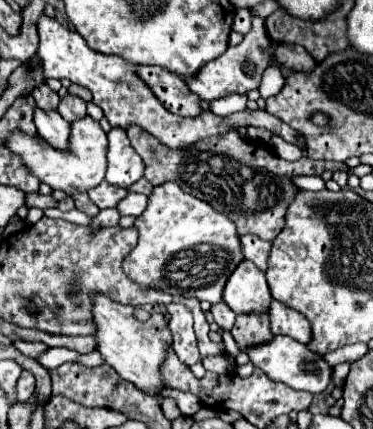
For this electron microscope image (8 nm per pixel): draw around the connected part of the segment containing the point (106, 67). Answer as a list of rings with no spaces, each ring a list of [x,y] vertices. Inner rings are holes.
[[[42,16],[38,22],[38,34],[40,34],[40,46],[38,46],[38,56],[42,58],[44,66],[44,76],[46,78],[68,78],[78,86],[88,88],[94,96],[94,104],[98,104],[104,110],[106,120],[110,122],[112,128],[122,128],[128,130],[132,124],[140,126],[142,130],[150,132],[154,138],[158,138],[160,144],[168,148],[184,148],[194,144],[196,140],[210,138],[210,136],[222,136],[228,134],[230,130],[240,130],[248,126],[262,126],[270,130],[272,134],[284,138],[290,144],[296,144],[298,148],[306,150],[306,144],[300,140],[300,134],[290,128],[288,124],[282,124],[276,116],[270,116],[268,112],[262,110],[244,110],[244,112],[234,112],[234,116],[214,116],[212,112],[202,112],[202,116],[196,118],[182,118],[178,114],[168,112],[160,100],[154,96],[154,92],[138,78],[136,66],[124,58],[118,56],[102,56],[100,52],[94,52],[86,46],[82,36],[78,32],[72,32],[58,24],[54,18]]]

